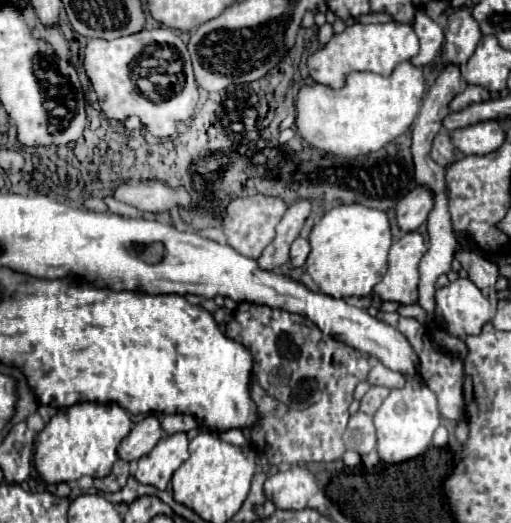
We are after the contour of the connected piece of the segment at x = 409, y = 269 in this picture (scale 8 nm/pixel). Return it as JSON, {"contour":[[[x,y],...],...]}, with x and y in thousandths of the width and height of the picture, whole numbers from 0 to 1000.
{"contour":[[[818,442],[795,446],[763,472],[759,518],[736,541],[732,560],[748,576],[775,576],[787,583],[818,576],[818,503],[834,484],[830,453]]]}

